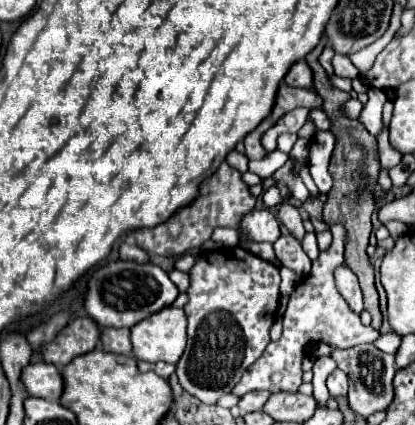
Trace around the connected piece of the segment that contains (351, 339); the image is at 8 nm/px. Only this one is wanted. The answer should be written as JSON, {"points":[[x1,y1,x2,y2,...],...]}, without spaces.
{"points":[[332,225,332,245,326,251,320,251,320,257,312,261,312,269,308,275,302,277,302,281,296,285,296,289,290,295,288,309,284,313,282,321,282,335,278,341,268,343,262,357,248,367,248,371,242,375,240,383,232,389,234,395,246,395,250,391,260,389,298,389,302,385,302,359,306,355,306,349,310,343,328,343,338,349,350,349,362,343,374,343,380,333,372,327,364,327,360,323,360,317,350,311,342,295,336,291,334,285,334,269,342,265,344,261,344,239,346,229,342,225]]}

